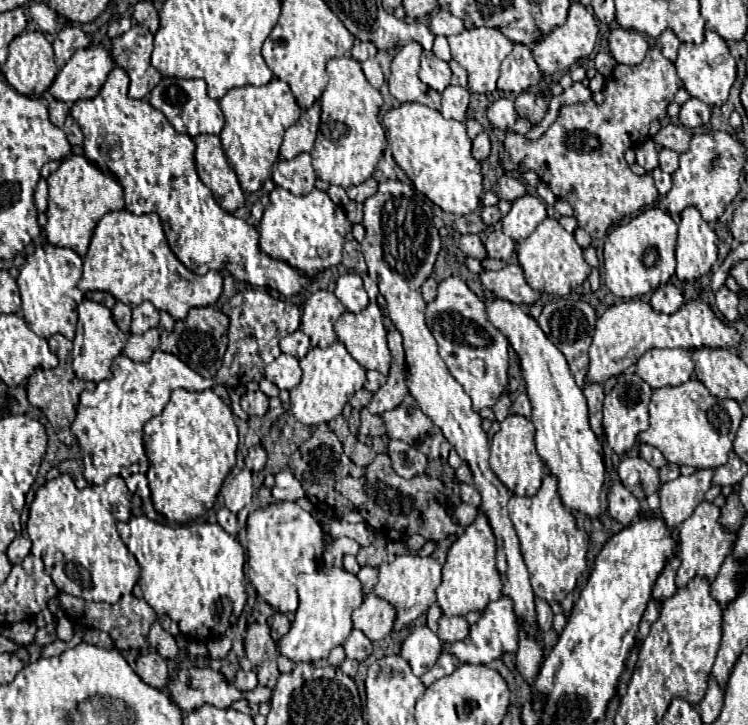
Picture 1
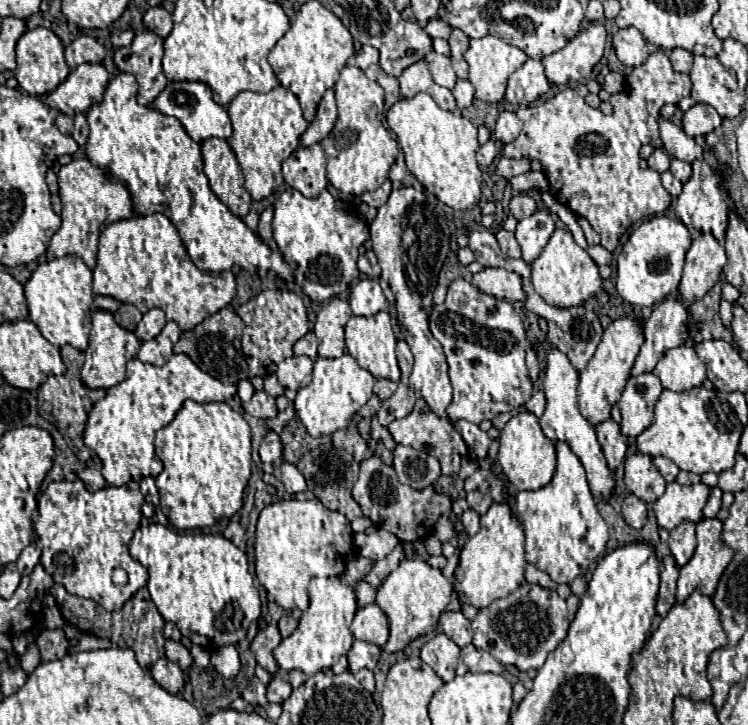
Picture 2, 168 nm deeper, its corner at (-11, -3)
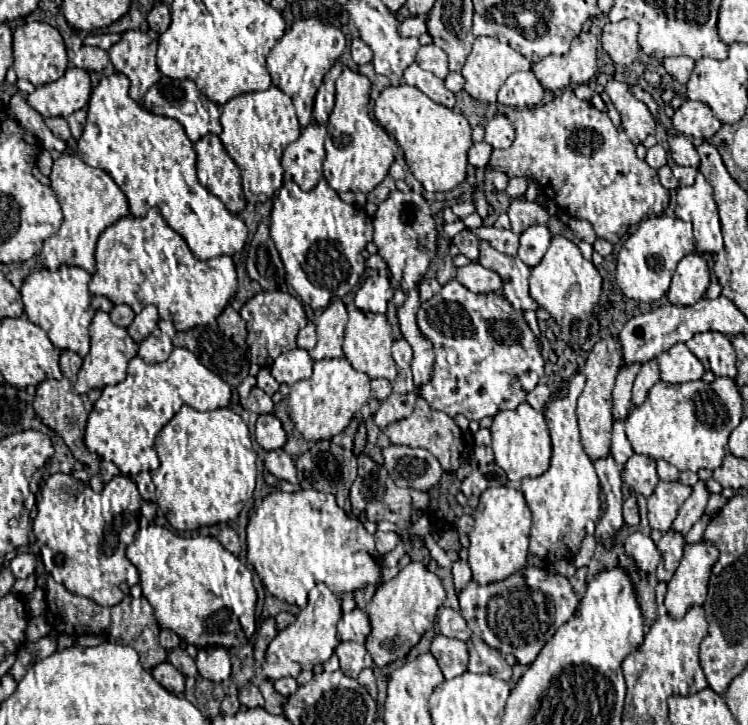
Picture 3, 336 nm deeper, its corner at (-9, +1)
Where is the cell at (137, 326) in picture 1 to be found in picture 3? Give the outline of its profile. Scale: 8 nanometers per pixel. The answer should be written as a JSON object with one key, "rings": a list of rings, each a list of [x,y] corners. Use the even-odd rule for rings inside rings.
{"rings":[[[146,306],[140,314],[136,314],[134,322],[128,328],[128,334],[132,336],[134,342],[142,342],[158,324],[158,310],[154,306]]]}

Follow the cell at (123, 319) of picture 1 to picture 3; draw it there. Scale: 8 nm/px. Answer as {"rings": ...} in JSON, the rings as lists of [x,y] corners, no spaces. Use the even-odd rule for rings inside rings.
{"rings":[[[122,304],[122,306],[114,306],[114,308],[112,308],[110,318],[112,318],[114,324],[118,324],[118,326],[122,326],[122,328],[128,328],[130,322],[134,320],[134,312],[132,312],[130,306],[124,306],[124,304]]]}

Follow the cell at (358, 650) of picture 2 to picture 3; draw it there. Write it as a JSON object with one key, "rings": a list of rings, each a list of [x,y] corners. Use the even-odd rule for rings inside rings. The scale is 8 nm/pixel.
{"rings":[[[340,642],[334,652],[340,658],[340,670],[350,678],[358,678],[364,668],[372,668],[372,658],[362,644]]]}

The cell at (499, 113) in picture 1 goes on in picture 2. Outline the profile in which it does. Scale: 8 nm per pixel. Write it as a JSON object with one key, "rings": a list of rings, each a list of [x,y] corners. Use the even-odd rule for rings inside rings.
{"rings":[[[508,110],[500,112],[496,128],[494,128],[494,136],[502,144],[508,144],[508,142],[516,140],[518,134],[520,134],[520,130],[522,130],[522,122],[520,122],[520,118],[514,112],[508,112]]]}

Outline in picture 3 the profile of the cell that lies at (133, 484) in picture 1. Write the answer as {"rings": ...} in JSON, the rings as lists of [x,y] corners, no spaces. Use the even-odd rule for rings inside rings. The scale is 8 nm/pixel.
{"rings":[[[141,472],[134,478],[134,482],[138,488],[138,491],[145,501],[154,502],[155,486],[149,472]]]}

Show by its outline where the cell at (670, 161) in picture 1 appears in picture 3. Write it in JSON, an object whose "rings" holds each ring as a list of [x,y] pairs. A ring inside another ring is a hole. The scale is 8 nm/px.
{"rings":[[[672,166],[672,172],[674,172],[674,176],[680,180],[680,186],[690,186],[690,184],[694,184],[694,180],[696,180],[696,174],[698,174],[698,170],[694,170],[694,168],[690,168],[690,166]]]}

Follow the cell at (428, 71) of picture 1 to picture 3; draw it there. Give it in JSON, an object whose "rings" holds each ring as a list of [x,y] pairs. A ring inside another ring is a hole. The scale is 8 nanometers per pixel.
{"rings":[[[428,44],[428,46],[420,46],[418,54],[416,54],[416,64],[422,70],[430,70],[432,74],[436,74],[438,78],[446,78],[448,76],[448,56],[442,48]]]}

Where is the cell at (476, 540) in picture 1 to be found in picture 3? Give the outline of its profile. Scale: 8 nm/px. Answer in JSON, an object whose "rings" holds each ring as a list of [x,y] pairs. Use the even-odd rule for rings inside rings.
{"rings":[[[498,486],[482,492],[480,504],[474,514],[474,528],[468,534],[468,562],[472,568],[472,576],[478,580],[478,584],[500,582],[526,566],[530,528],[532,512],[520,490],[516,490],[514,486]]]}

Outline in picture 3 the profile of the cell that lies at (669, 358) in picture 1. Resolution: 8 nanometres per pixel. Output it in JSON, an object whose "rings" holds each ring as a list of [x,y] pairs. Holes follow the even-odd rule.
{"rings":[[[674,344],[670,350],[658,356],[658,362],[662,380],[670,384],[700,380],[704,374],[702,362],[688,350],[686,344]]]}

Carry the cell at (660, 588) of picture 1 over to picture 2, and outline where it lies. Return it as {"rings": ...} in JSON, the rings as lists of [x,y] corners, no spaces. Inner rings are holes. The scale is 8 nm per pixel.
{"rings":[[[684,522],[680,524],[678,528],[674,528],[670,532],[670,538],[668,538],[668,548],[678,564],[678,568],[682,568],[694,554],[696,550],[696,534],[694,534],[694,526],[692,522]]]}

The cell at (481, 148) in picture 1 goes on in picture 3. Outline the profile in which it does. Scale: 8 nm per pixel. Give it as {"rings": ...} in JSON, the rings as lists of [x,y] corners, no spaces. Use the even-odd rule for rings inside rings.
{"rings":[[[486,142],[474,144],[468,150],[468,164],[472,164],[474,168],[486,168],[486,164],[490,160],[490,152],[492,152],[492,146],[488,146]]]}

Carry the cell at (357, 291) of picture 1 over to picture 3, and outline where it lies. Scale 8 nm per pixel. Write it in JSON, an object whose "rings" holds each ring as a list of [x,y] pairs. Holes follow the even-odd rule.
{"rings":[[[368,276],[366,282],[358,288],[354,296],[356,308],[362,312],[374,312],[374,314],[386,314],[388,300],[392,300],[394,288],[386,276]]]}

